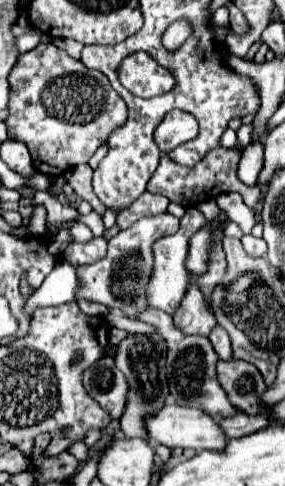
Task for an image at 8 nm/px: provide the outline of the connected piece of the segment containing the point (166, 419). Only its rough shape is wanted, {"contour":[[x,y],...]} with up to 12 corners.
{"contour":[[166,403],[146,417],[148,441],[196,451],[226,437],[200,409]]}

